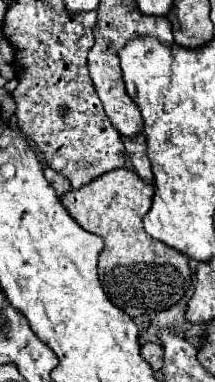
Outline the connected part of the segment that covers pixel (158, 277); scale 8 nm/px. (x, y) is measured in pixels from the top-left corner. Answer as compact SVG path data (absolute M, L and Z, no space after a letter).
M112 169L84 185L82 189L70 189L60 197L62 205L82 229L104 239L104 249L98 257L100 283L110 301L130 317L172 307L184 297L186 289L192 283L188 257L168 247L166 243L152 239L144 231L142 219L152 207L152 195L154 187L142 181L134 171Z

